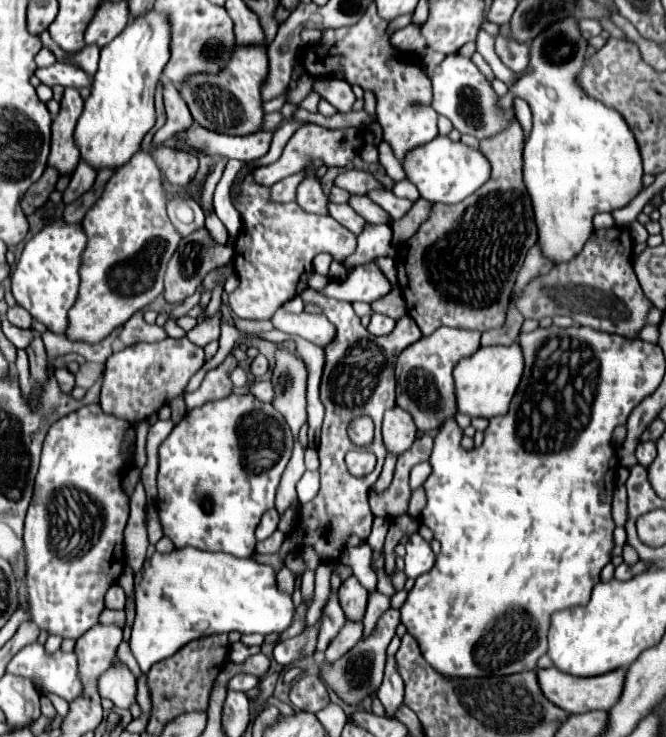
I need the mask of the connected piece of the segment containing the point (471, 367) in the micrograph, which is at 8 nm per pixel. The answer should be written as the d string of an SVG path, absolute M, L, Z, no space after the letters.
M518 343L508 347L480 347L476 353L462 357L454 367L454 393L458 401L458 413L484 419L506 415L510 399L520 383L522 369L522 349Z

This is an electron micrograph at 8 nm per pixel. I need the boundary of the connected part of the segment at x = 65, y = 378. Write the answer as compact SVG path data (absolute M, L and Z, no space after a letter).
M66 367L56 369L56 379L58 379L58 385L64 393L70 393L74 389L74 375Z

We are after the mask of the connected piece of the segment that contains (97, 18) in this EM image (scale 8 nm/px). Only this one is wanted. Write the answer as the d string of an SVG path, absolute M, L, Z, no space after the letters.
M126 1L102 5L94 13L94 17L86 29L86 37L84 37L86 45L98 45L98 47L108 45L114 37L118 37L124 31L128 19L130 19L130 15L126 9Z

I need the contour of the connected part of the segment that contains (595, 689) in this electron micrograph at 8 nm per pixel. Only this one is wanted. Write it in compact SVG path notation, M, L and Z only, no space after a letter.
M548 667L548 669L536 669L536 677L538 677L538 685L540 685L542 695L550 703L558 705L566 713L588 713L592 709L608 711L610 705L614 705L614 701L618 701L618 693L622 693L624 671L616 669L610 673L598 675L598 677L574 677L574 675L558 671L556 667Z

